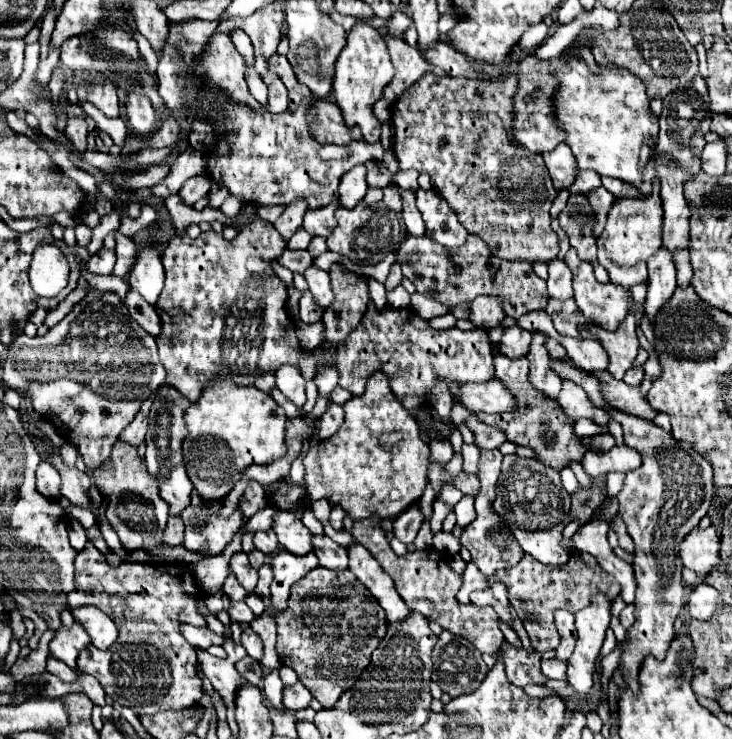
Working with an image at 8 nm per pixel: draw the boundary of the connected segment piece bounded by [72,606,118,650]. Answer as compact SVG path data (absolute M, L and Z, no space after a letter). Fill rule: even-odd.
M82 606L78 610L72 610L74 620L82 622L82 626L86 628L86 632L92 636L92 644L98 650L106 650L110 644L116 642L118 638L118 628L116 624L98 608L90 608L90 606Z

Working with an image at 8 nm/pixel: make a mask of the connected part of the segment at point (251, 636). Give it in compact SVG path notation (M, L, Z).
M246 628L246 630L242 632L242 646L246 648L248 656L252 656L254 660L260 660L262 654L264 654L262 640L260 640L260 636L258 636L252 628Z

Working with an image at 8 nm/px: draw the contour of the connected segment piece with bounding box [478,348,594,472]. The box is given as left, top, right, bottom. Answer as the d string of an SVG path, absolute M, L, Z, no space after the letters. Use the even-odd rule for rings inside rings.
M494 348L494 366L496 366L496 378L512 392L516 400L516 410L506 414L478 414L478 418L484 424L496 426L506 434L506 440L518 446L530 446L536 452L536 458L544 462L546 466L560 472L570 462L582 462L586 450L594 450L592 446L582 444L582 438L574 434L574 420L568 418L556 400L550 400L540 390L536 390L528 380L528 362L526 358L510 360L502 354L496 354Z

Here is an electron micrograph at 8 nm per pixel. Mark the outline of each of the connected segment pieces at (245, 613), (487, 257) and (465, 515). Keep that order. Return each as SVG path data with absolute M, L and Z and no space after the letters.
M232 602L232 606L230 606L230 616L234 618L234 620L238 620L238 622L252 622L256 616L254 616L254 612L246 606L246 602Z
M470 234L466 244L462 244L458 250L446 250L426 236L408 236L400 246L396 262L402 266L420 264L418 272L404 272L404 276L418 286L416 290L422 296L448 306L470 304L476 296L494 296L502 302L506 316L520 318L528 312L544 310L550 298L546 282L534 274L528 262L506 262L490 254L490 250L486 250L486 244L474 234Z
M462 498L460 504L456 504L454 508L454 514L456 514L456 526L460 528L466 528L474 518L476 518L476 512L474 512L474 498Z

